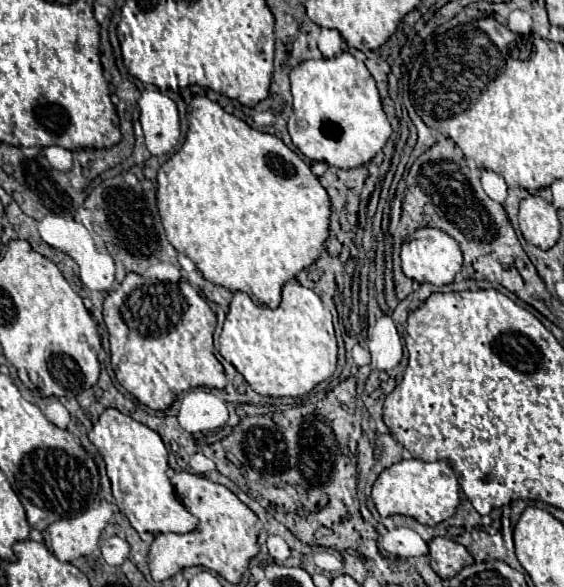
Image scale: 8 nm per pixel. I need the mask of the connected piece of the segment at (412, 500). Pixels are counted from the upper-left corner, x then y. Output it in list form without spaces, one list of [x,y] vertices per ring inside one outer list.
[[[408,459],[394,463],[378,475],[372,487],[372,499],[380,517],[408,515],[418,519],[422,525],[438,525],[440,521],[454,515],[460,503],[460,485],[446,461],[426,463],[420,459]]]

